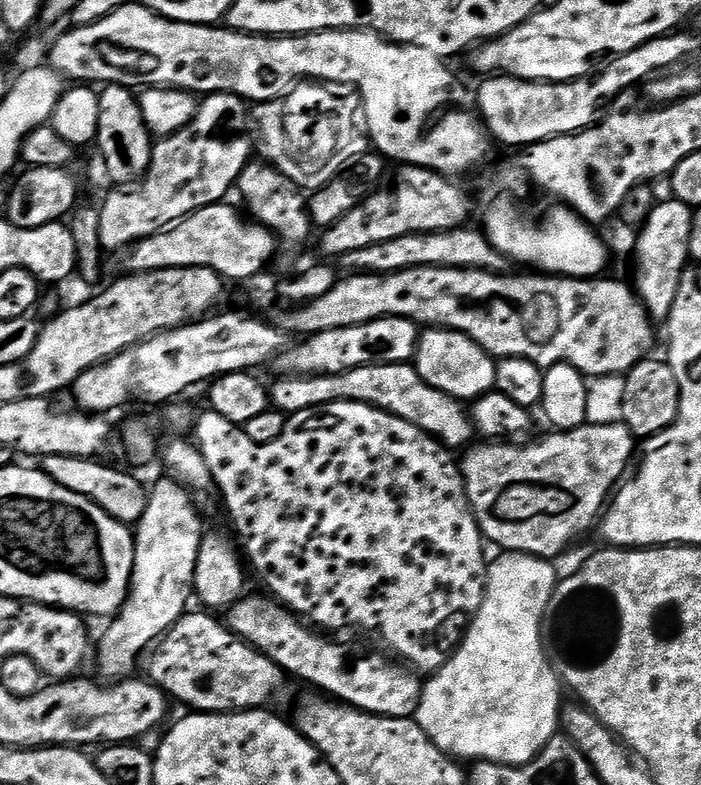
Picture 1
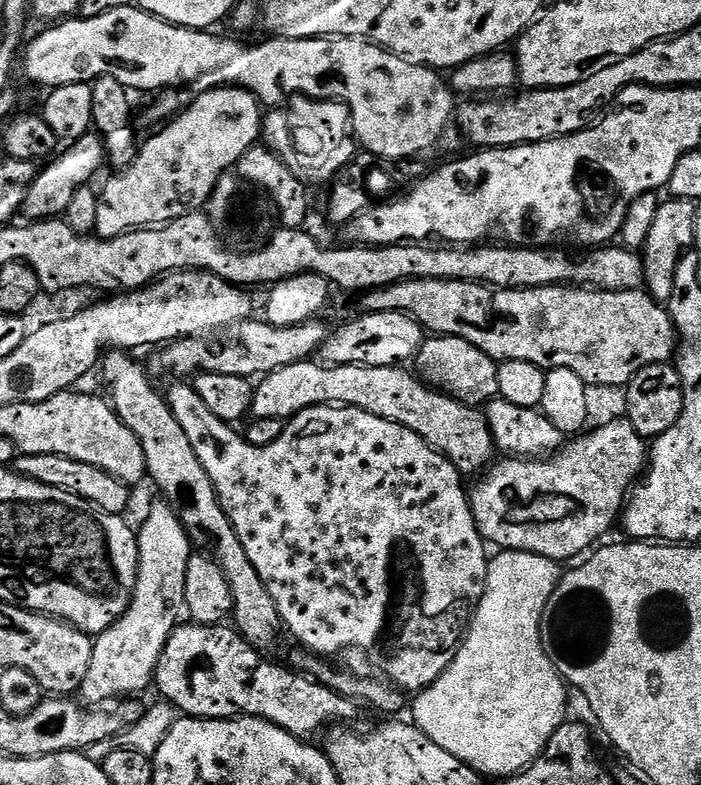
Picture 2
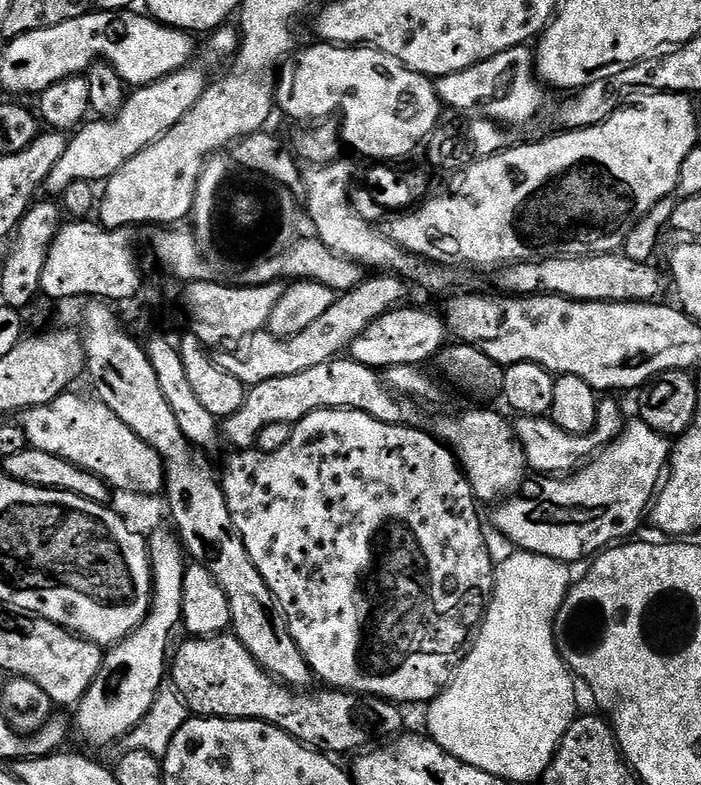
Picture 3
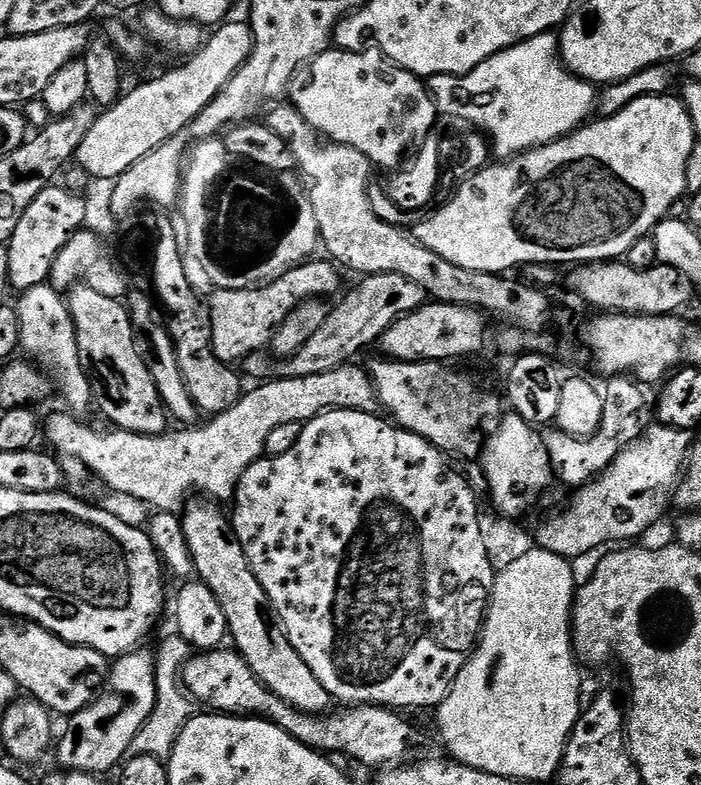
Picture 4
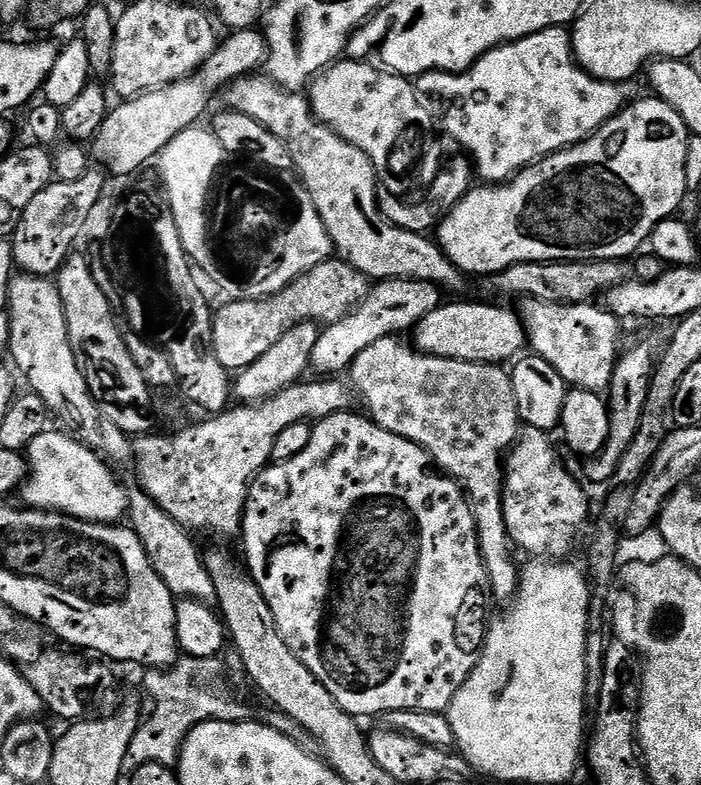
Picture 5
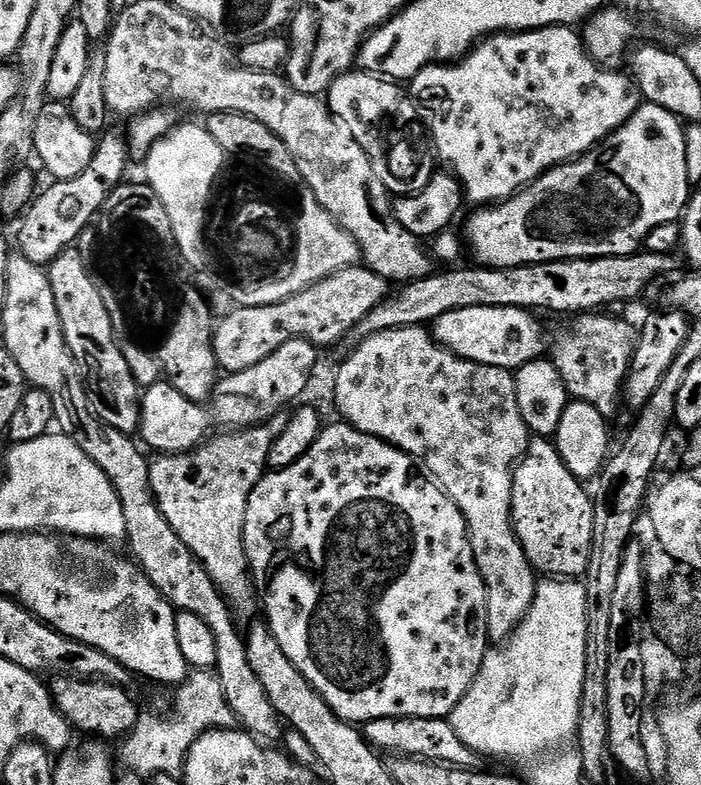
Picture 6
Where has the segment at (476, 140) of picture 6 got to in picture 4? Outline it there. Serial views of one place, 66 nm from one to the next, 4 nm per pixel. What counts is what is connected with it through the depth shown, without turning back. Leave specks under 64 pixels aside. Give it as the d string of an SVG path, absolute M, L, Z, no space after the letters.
M555 31L543 32L529 40L515 44L513 48L494 54L464 76L434 76L430 80L432 99L441 113L465 120L473 129L479 130L490 141L491 155L501 161L551 144L562 136L569 136L581 127L597 111L598 88L568 71L560 59L560 41Z

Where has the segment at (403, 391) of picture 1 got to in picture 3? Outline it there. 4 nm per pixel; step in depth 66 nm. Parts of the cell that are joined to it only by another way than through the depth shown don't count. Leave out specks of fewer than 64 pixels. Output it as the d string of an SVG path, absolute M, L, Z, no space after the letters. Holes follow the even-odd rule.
M337 358L322 362L322 366L310 366L310 370L302 370L302 374L286 374L286 378L270 378L261 384L251 385L248 388L246 402L242 402L242 410L238 410L238 414L227 417L223 421L222 432L227 443L229 440L233 444L233 449L248 450L255 445L257 434L264 426L270 426L270 422L286 422L295 426L299 420L306 418L311 412L317 412L323 408L348 408L352 412L370 414L370 418L378 418L378 422L408 426L415 421L412 420L416 416L415 407L417 408L417 405L411 399L397 395L385 383L377 369L351 358ZM480 407L484 408L472 408L461 416L440 417L436 428L434 427L434 435L437 440L451 448L452 455L463 468L477 501L496 502L525 483L524 472L529 471L528 460L522 446L516 441L513 421L507 420L500 412L491 412L488 409L491 407Z

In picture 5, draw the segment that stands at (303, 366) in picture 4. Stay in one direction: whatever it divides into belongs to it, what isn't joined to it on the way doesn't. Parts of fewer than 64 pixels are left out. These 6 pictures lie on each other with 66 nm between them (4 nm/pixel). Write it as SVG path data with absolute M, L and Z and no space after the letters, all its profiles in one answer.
M381 280L373 283L368 289L363 304L321 331L318 342L314 342L311 371L324 378L347 373L351 369L354 358L358 358L358 354L362 354L366 346L372 346L374 342L387 336L404 334L400 332L411 333L416 324L422 322L426 314L438 310L441 303L442 290L429 280Z

